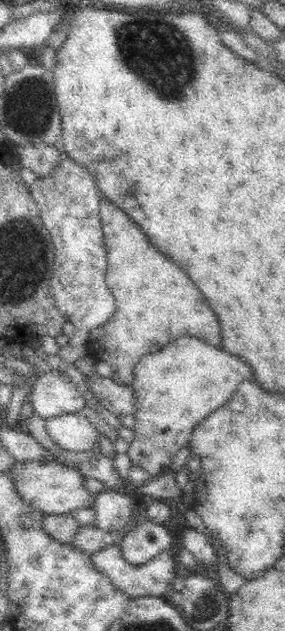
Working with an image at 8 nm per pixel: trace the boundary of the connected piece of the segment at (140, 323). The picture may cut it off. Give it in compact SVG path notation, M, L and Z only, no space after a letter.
M101 200L100 218L106 249L105 282L116 307L106 323L90 331L88 358L110 364L112 380L131 386L139 361L158 353L178 337L196 337L223 350L219 321L187 273L161 253L129 215L109 200Z

